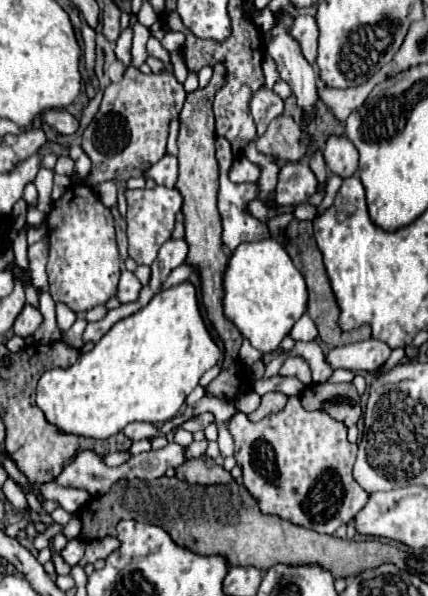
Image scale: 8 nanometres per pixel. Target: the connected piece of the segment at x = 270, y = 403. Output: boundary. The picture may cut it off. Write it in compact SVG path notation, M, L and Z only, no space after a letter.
M262 397L262 403L260 407L248 415L250 421L260 421L262 417L266 417L268 413L276 413L276 411L282 411L282 407L286 405L288 397Z

